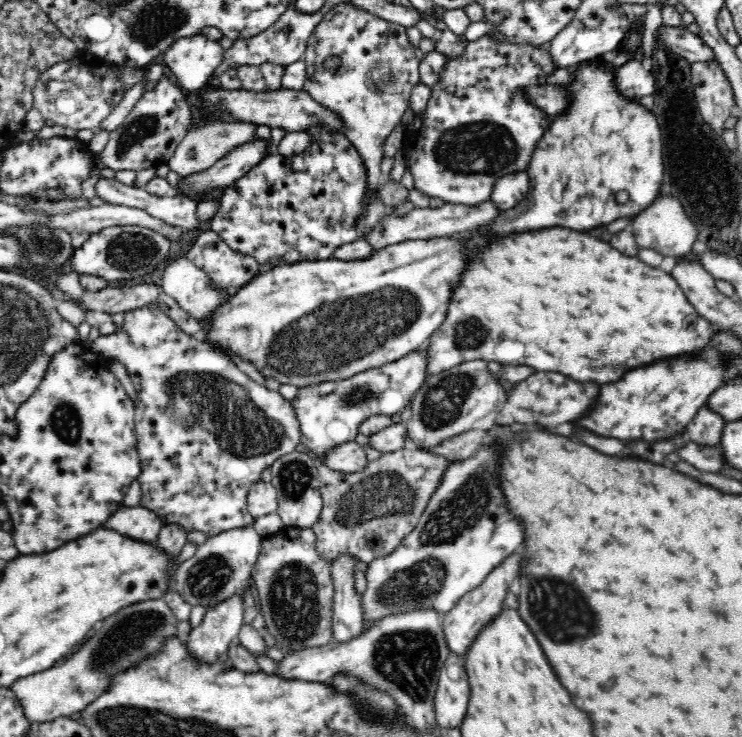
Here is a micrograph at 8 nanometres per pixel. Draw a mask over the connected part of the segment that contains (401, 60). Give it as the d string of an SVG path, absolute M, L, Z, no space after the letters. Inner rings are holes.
M340 3L325 9L323 19L308 39L302 58L307 66L303 90L339 116L345 127L343 133L366 165L370 194L364 214L356 224L361 238L365 238L369 230L390 211L378 195L381 184L387 178L381 171L383 146L386 137L401 123L412 90L421 83L421 55L412 46L415 37L410 28L386 21L350 3ZM333 55L339 56L340 65L335 70L328 70L324 67L324 61Z

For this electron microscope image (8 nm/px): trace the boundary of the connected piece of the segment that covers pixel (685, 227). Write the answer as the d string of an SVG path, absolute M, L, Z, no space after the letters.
M656 198L646 210L633 217L631 222L633 235L639 247L651 248L662 256L686 254L696 242L698 231L689 216L686 216L678 198Z

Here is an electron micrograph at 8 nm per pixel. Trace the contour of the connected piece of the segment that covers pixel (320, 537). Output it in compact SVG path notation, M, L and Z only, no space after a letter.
M405 447L402 450L383 453L377 460L368 462L368 466L364 470L350 474L332 470L317 462L323 504L318 522L314 522L311 529L316 533L318 553L326 559L329 566L332 566L336 562L335 558L340 555L350 555L357 562L370 564L375 558L390 554L402 544L404 537L414 530L430 497L437 489L448 463L449 460L442 455L422 451L415 447Z

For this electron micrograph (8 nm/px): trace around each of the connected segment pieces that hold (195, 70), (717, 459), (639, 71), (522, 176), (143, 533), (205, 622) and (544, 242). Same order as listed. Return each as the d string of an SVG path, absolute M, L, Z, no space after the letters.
M198 34L179 38L159 61L181 88L193 93L209 84L224 53L219 41Z
M688 439L678 450L682 461L688 462L698 470L720 472L724 468L722 449L718 446L704 446Z
M629 60L613 72L616 89L622 97L639 101L654 94L654 69L640 60Z
M520 171L518 174L512 173L510 176L502 176L494 183L491 201L500 208L514 208L520 200L526 198L528 190L530 190L530 182L528 182L527 171Z
M138 504L131 507L123 506L114 512L102 527L114 529L128 538L154 543L163 524L158 514Z
M248 583L244 584L244 586L242 586L234 596L230 596L228 600L222 600L222 602L218 602L218 604L212 604L212 606L206 607L202 622L185 636L186 646L192 658L197 658L199 662L205 662L206 664L219 662L218 656L225 654L228 646L237 640L240 628L242 628L242 625L245 623L243 619L243 594L241 594L241 592L246 586L248 586Z
M550 228L550 230L538 230L530 234L512 234L508 238L502 238L488 246L472 264L464 266L466 276L460 280L460 285L454 290L453 298L448 309L446 321L430 336L425 348L429 355L429 368L426 370L426 378L443 370L462 365L462 362L472 360L494 361L501 365L518 366L524 364L536 371L558 372L564 376L576 380L576 382L596 382L596 384L610 384L618 382L628 370L634 370L638 366L646 366L650 362L658 362L664 358L692 359L700 355L701 351L710 344L712 336L716 334L716 328L702 316L698 315L694 306L690 304L684 291L680 289L678 281L658 268L648 266L640 262L639 258L630 258L612 248L608 242L600 242L588 234L566 230L566 228Z

